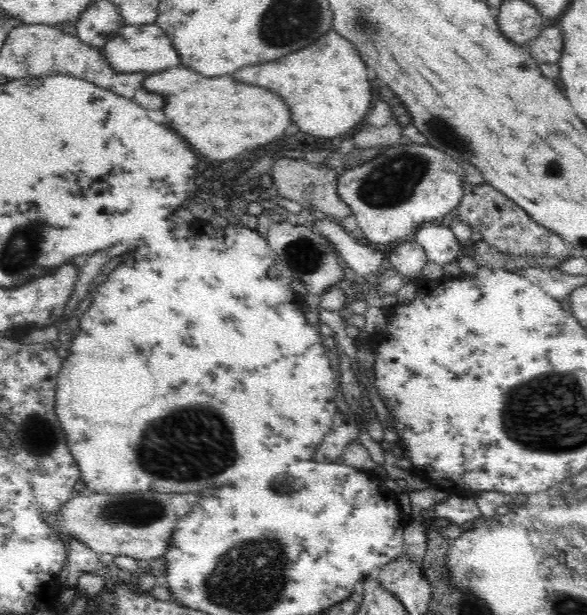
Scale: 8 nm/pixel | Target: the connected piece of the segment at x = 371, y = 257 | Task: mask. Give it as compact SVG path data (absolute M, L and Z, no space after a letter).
M328 217L321 221L315 219L315 221L315 225L311 227L329 240L340 258L356 274L360 274L360 276L377 274L385 255L369 247L365 241L350 236L348 232L344 231L340 221L336 219Z

